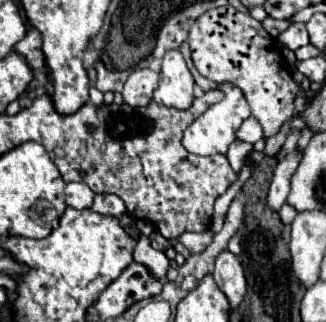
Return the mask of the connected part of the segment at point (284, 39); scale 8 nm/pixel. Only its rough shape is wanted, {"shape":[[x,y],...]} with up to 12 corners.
{"shape":[[303,22],[279,34],[279,42],[297,50],[309,44],[309,34]]}

